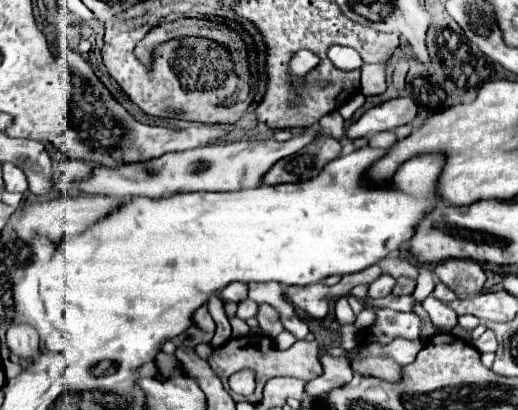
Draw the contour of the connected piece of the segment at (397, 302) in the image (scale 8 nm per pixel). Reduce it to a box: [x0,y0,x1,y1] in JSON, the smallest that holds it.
[366,296,414,312]

